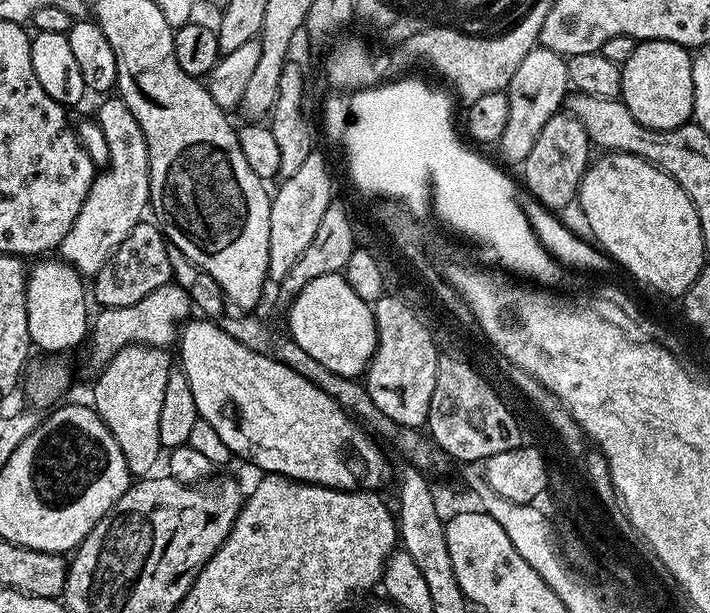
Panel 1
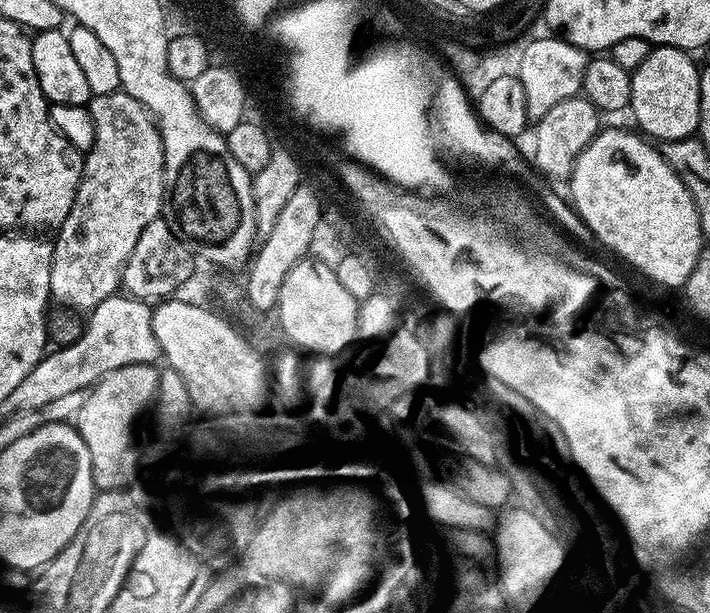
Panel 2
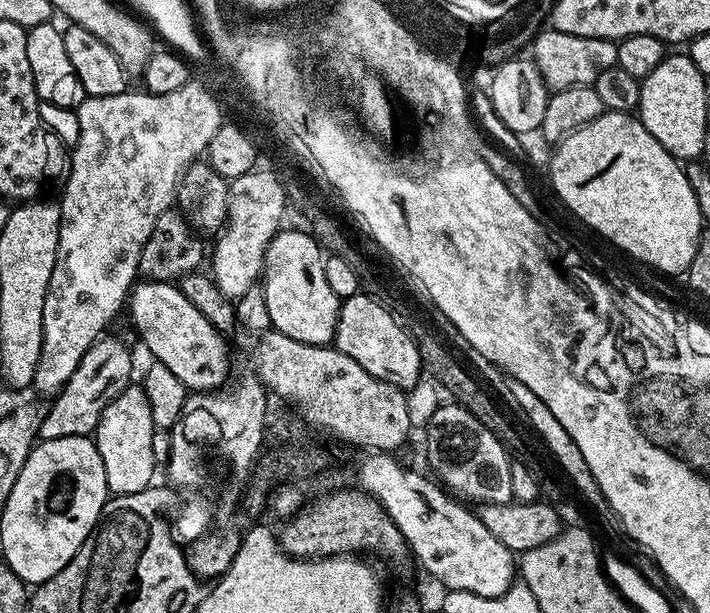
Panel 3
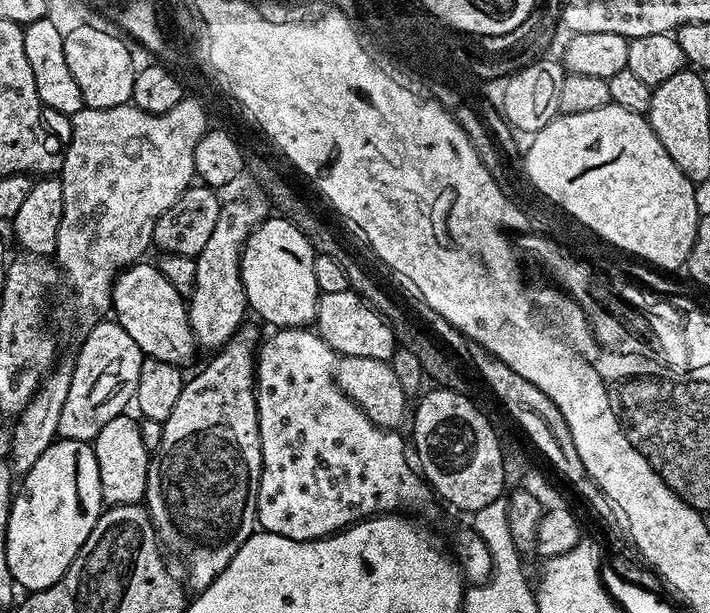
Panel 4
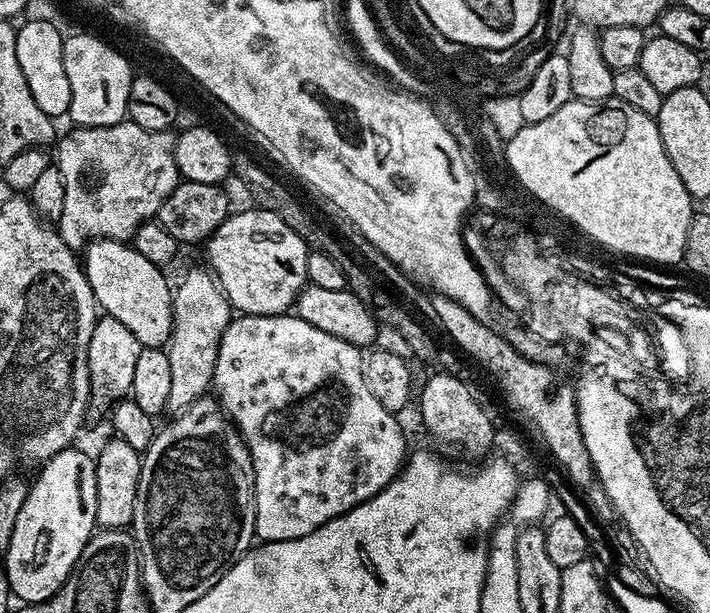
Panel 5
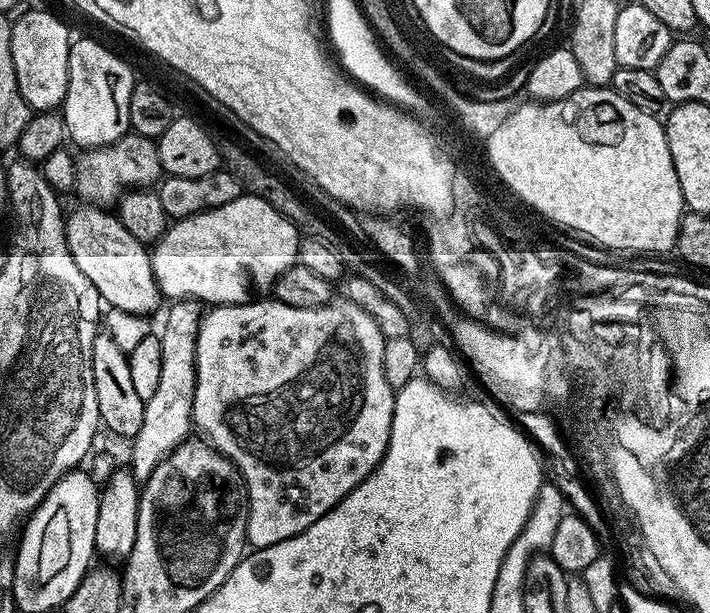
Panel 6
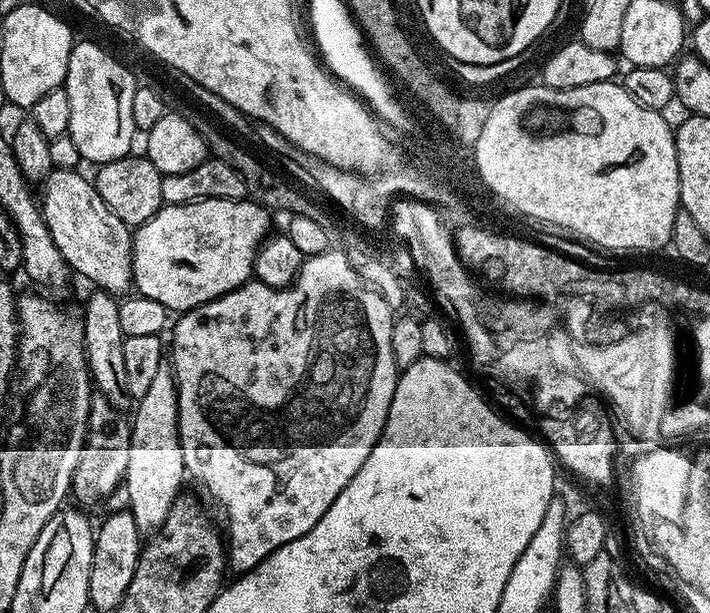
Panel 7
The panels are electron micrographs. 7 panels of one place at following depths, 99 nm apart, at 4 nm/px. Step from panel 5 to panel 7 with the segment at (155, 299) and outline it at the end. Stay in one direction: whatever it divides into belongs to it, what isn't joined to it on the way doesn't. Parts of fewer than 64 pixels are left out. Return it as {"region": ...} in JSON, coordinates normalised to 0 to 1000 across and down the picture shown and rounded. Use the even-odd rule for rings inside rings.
{"region":[[[80,274],[59,297],[62,307],[62,326],[59,320],[59,344],[62,361],[70,375],[70,388],[76,388],[76,401],[87,414],[87,421],[96,429],[103,445],[114,444],[127,462],[139,475],[156,480],[175,480],[187,468],[186,460],[186,387],[182,367],[173,365],[144,330],[144,316],[138,316],[134,299],[117,287],[117,279],[99,274]]]}

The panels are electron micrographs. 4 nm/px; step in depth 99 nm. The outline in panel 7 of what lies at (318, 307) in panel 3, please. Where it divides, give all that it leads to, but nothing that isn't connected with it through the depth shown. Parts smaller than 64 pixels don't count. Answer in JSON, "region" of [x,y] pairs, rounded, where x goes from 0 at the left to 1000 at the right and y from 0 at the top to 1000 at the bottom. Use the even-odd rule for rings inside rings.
{"region":[[[349,323],[231,333],[186,387],[190,475],[228,493],[238,511],[258,512],[341,468],[356,455],[361,409],[380,378],[377,354],[376,339]]]}

